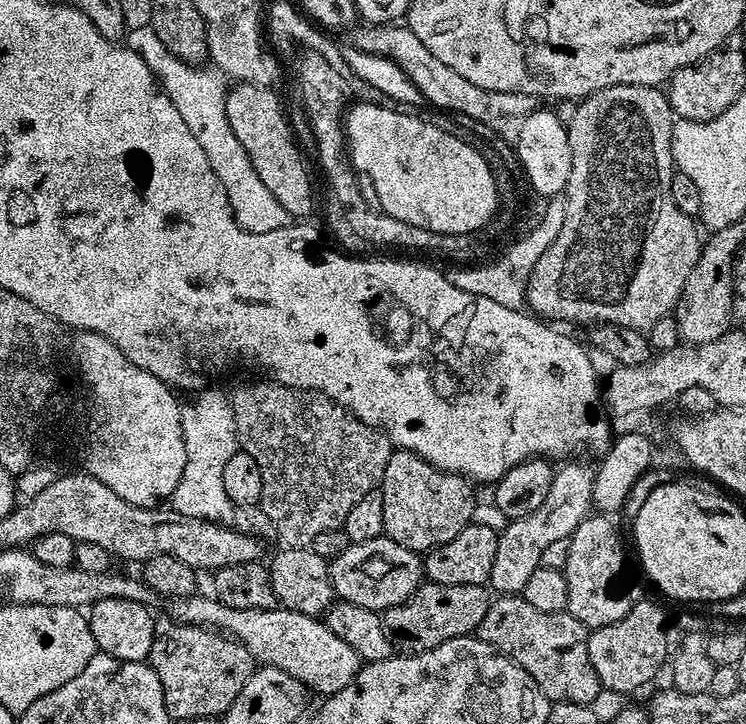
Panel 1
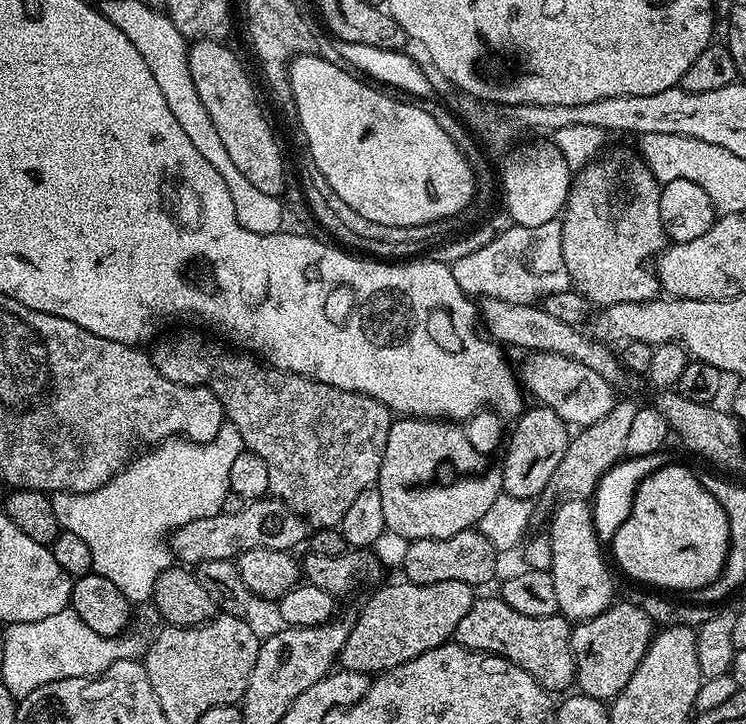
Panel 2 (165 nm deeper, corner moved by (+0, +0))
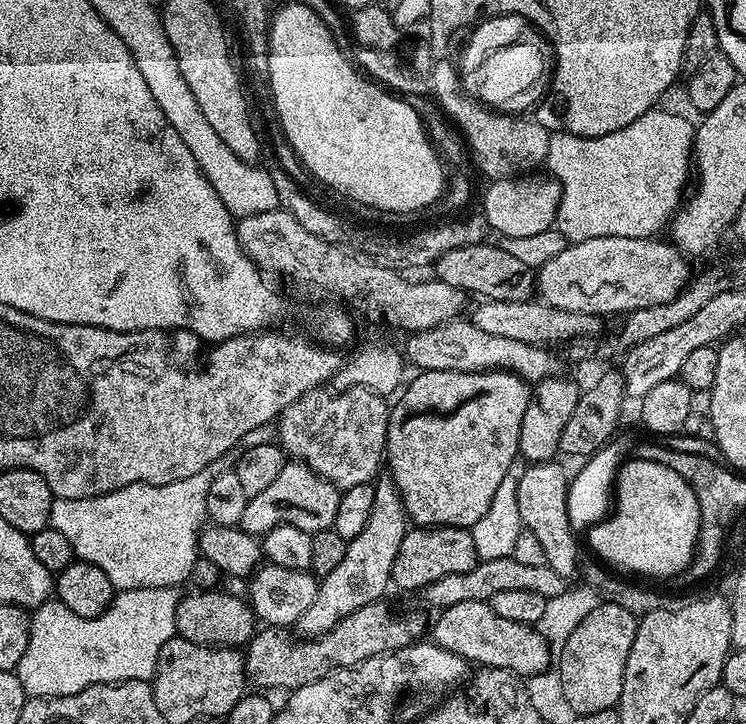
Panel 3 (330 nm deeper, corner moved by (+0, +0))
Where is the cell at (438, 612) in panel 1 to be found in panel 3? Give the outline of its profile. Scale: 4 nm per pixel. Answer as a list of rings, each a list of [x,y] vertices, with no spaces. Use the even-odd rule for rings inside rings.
[[[383,599],[373,604],[362,606],[362,610],[354,610],[334,630],[315,638],[300,638],[291,644],[288,641],[288,628],[264,626],[253,635],[244,652],[244,670],[249,681],[257,684],[257,689],[288,688],[295,690],[310,682],[318,682],[330,674],[343,668],[353,668],[375,656],[385,656],[387,652],[397,652],[408,648],[417,639],[420,631],[425,631],[426,620],[416,612],[408,612],[399,616],[392,612]]]

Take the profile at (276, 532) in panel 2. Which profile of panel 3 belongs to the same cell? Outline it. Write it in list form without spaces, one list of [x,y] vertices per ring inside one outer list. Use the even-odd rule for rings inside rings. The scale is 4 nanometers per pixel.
[[[299,462],[285,463],[282,474],[274,478],[270,487],[249,499],[239,527],[257,538],[264,537],[267,532],[283,524],[293,524],[298,530],[310,533],[329,531],[338,514],[340,493],[341,489],[317,476],[313,468]]]

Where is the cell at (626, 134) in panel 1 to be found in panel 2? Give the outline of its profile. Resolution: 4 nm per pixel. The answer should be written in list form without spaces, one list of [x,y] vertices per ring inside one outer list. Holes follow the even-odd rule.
[[[620,148],[609,156],[601,155],[579,169],[568,191],[568,203],[562,213],[562,254],[568,279],[576,291],[596,306],[646,302],[657,299],[662,292],[660,279],[652,265],[654,258],[659,257],[666,247],[666,235],[659,214],[661,183],[648,169],[644,157],[632,152]]]

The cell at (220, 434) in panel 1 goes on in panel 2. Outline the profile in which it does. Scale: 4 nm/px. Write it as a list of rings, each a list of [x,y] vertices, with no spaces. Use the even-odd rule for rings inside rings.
[[[227,422],[220,427],[218,434],[214,434],[214,438],[205,444],[196,444],[193,440],[183,438],[166,440],[163,444],[145,451],[139,458],[133,459],[123,472],[119,472],[98,490],[51,493],[54,518],[58,518],[63,531],[78,534],[78,538],[82,538],[82,542],[90,546],[93,572],[102,578],[110,578],[110,582],[114,582],[114,586],[118,586],[118,590],[122,590],[128,600],[151,601],[154,582],[158,582],[158,576],[166,567],[166,561],[160,557],[166,552],[166,537],[176,529],[186,526],[188,522],[220,515],[223,499],[229,493],[230,465],[242,451],[245,451],[242,434],[238,434],[234,425]]]

